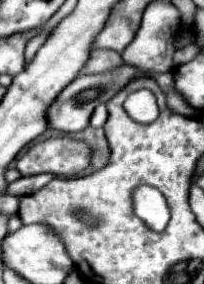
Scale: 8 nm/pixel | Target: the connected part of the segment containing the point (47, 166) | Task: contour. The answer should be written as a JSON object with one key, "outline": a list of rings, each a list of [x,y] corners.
{"outline":[[[53,137],[29,147],[29,151],[17,161],[17,169],[23,177],[53,173],[59,177],[75,177],[91,165],[93,149],[71,137]]]}

